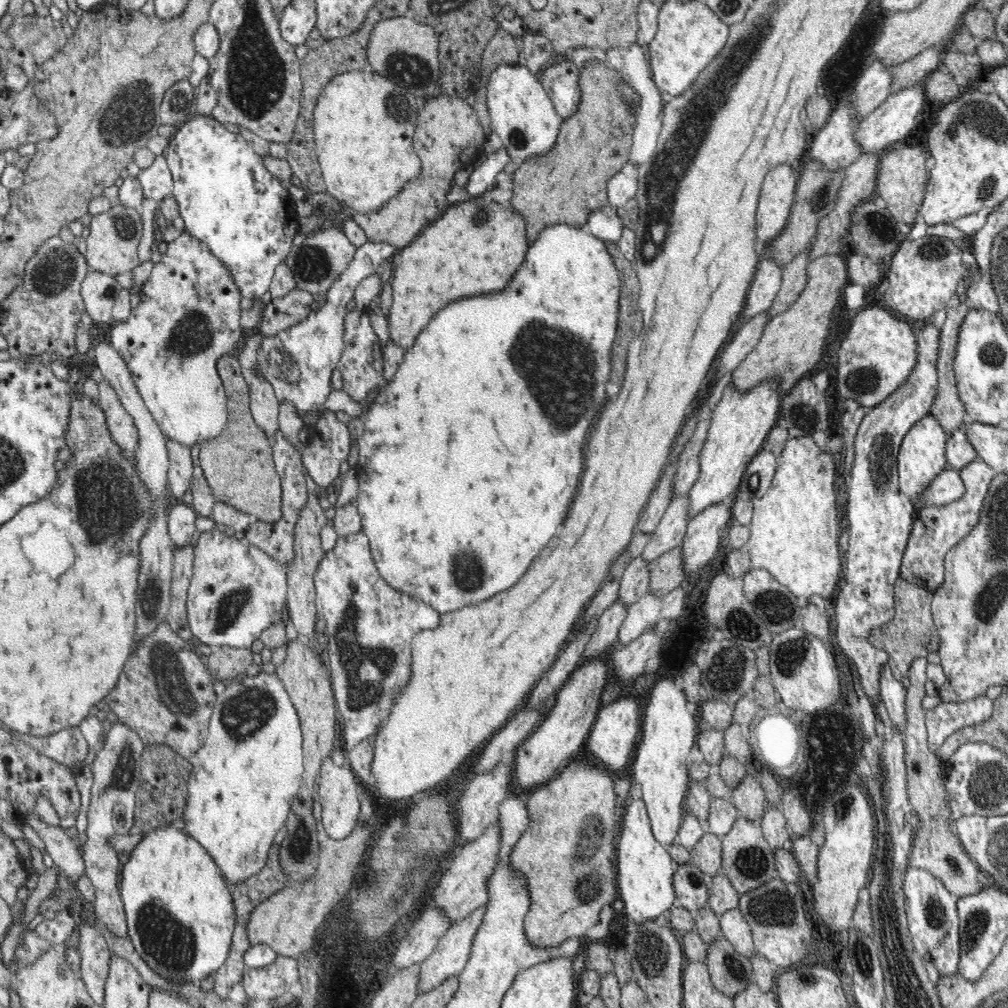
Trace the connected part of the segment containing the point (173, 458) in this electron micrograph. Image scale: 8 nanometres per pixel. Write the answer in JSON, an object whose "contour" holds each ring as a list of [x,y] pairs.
{"contour":[[[164,438],[166,447],[168,447],[168,457],[170,467],[168,470],[168,488],[172,496],[180,500],[190,486],[190,480],[193,478],[193,463],[190,457],[190,448],[172,440]]]}

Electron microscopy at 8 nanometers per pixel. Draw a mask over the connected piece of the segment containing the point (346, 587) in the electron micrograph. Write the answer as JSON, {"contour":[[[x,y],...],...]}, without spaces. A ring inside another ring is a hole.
{"contour":[[[363,532],[339,537],[336,546],[322,556],[316,574],[316,606],[322,614],[328,636],[328,652],[331,668],[331,685],[336,699],[337,712],[344,742],[342,748],[350,751],[358,742],[372,738],[394,706],[395,696],[409,683],[411,671],[412,640],[422,630],[436,628],[441,616],[434,608],[409,594],[394,590],[379,575],[369,540]],[[350,583],[356,584],[355,589]]]}

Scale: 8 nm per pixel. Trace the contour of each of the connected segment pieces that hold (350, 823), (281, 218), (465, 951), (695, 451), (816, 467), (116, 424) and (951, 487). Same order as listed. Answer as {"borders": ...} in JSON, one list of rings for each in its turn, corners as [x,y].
{"borders":[[[[331,756],[324,758],[324,762],[320,766],[320,772],[317,775],[318,802],[322,806],[324,832],[334,840],[350,837],[357,826],[361,814],[358,792],[356,791],[357,782],[357,777],[347,762],[342,766],[337,766]]],[[[193,114],[183,124],[180,124],[177,127],[177,131],[169,139],[169,144],[165,148],[163,155],[166,157],[167,165],[173,176],[173,195],[178,203],[179,216],[184,220],[185,232],[195,236],[200,242],[203,242],[208,247],[208,250],[227,268],[227,270],[229,270],[229,274],[231,274],[236,286],[239,288],[241,298],[246,298],[246,300],[259,299],[263,294],[268,292],[276,266],[278,266],[282,260],[287,260],[288,254],[290,254],[290,250],[292,250],[292,240],[294,240],[296,233],[299,232],[298,217],[290,192],[280,185],[280,179],[274,178],[274,175],[265,167],[263,158],[248,145],[248,142],[242,138],[241,134],[228,132],[228,130],[216,121],[216,119],[212,118],[212,116]]],[[[486,905],[474,909],[468,916],[458,919],[438,940],[437,948],[422,963],[418,994],[438,988],[452,975],[458,975],[467,966],[472,953],[472,938],[482,924]]],[[[710,416],[698,422],[692,438],[688,440],[684,452],[680,454],[681,460],[677,464],[677,474],[672,484],[672,500],[686,495],[686,492],[696,484],[700,477],[700,450],[708,438]]],[[[788,436],[786,444],[784,444],[784,450],[777,458],[777,468],[774,474],[774,481],[770,484],[768,492],[760,498],[760,501],[753,501],[753,515],[751,518],[751,524],[748,526],[748,532],[750,538],[746,543],[746,547],[750,553],[750,560],[752,568],[763,568],[767,570],[784,588],[790,590],[793,595],[796,595],[801,602],[808,602],[810,596],[822,596],[828,603],[833,601],[838,587],[841,585],[841,549],[838,546],[838,536],[840,536],[843,529],[843,521],[841,520],[842,511],[836,507],[836,490],[834,490],[834,480],[836,480],[836,466],[834,464],[834,458],[828,451],[822,451],[811,437]]],[[[104,379],[98,385],[100,391],[100,409],[105,414],[105,421],[109,433],[112,435],[114,442],[121,448],[121,454],[126,459],[132,459],[138,444],[138,435],[136,426],[132,417],[124,410],[118,395],[110,387],[109,382]]],[[[947,469],[918,494],[920,505],[946,505],[964,496],[964,482],[959,471]]]]}

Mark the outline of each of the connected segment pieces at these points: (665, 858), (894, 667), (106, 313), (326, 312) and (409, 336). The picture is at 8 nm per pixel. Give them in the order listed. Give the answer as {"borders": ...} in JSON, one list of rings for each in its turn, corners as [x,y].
{"borders":[[[[626,799],[623,828],[618,842],[618,894],[624,901],[624,913],[634,922],[644,924],[658,920],[672,910],[676,893],[673,883],[675,862],[654,834],[643,799]]],[[[899,577],[894,584],[894,602],[894,618],[882,628],[873,629],[872,635],[888,653],[888,666],[893,676],[901,681],[902,678],[909,678],[914,658],[926,658],[930,652],[938,650],[939,634],[931,612],[930,593],[926,590]]],[[[88,270],[88,274],[82,282],[80,294],[94,324],[98,324],[98,326],[114,324],[112,307],[121,289],[116,281],[116,276],[99,272],[99,270]]],[[[367,240],[356,250],[348,268],[330,286],[324,305],[311,311],[304,322],[278,332],[278,336],[262,337],[262,342],[258,346],[256,373],[271,384],[279,404],[288,401],[296,407],[296,413],[307,425],[308,430],[320,415],[329,412],[328,408],[325,408],[325,401],[328,401],[333,392],[330,379],[345,350],[343,337],[348,313],[345,309],[346,303],[352,300],[360,280],[374,274],[378,266],[384,264],[384,261],[390,259],[394,253],[389,244]]],[[[484,192],[482,196],[470,198],[468,201],[451,204],[444,214],[434,220],[430,226],[426,226],[414,240],[402,249],[400,259],[394,263],[394,273],[390,280],[391,295],[393,298],[389,315],[387,316],[388,332],[390,339],[396,345],[403,347],[404,351],[410,351],[421,334],[434,318],[438,310],[448,306],[450,302],[456,302],[460,298],[476,296],[476,294],[488,294],[496,290],[504,290],[512,276],[516,274],[520,264],[524,262],[529,249],[526,238],[526,225],[523,216],[513,210],[504,208],[499,203],[492,201],[490,194]]]]}

